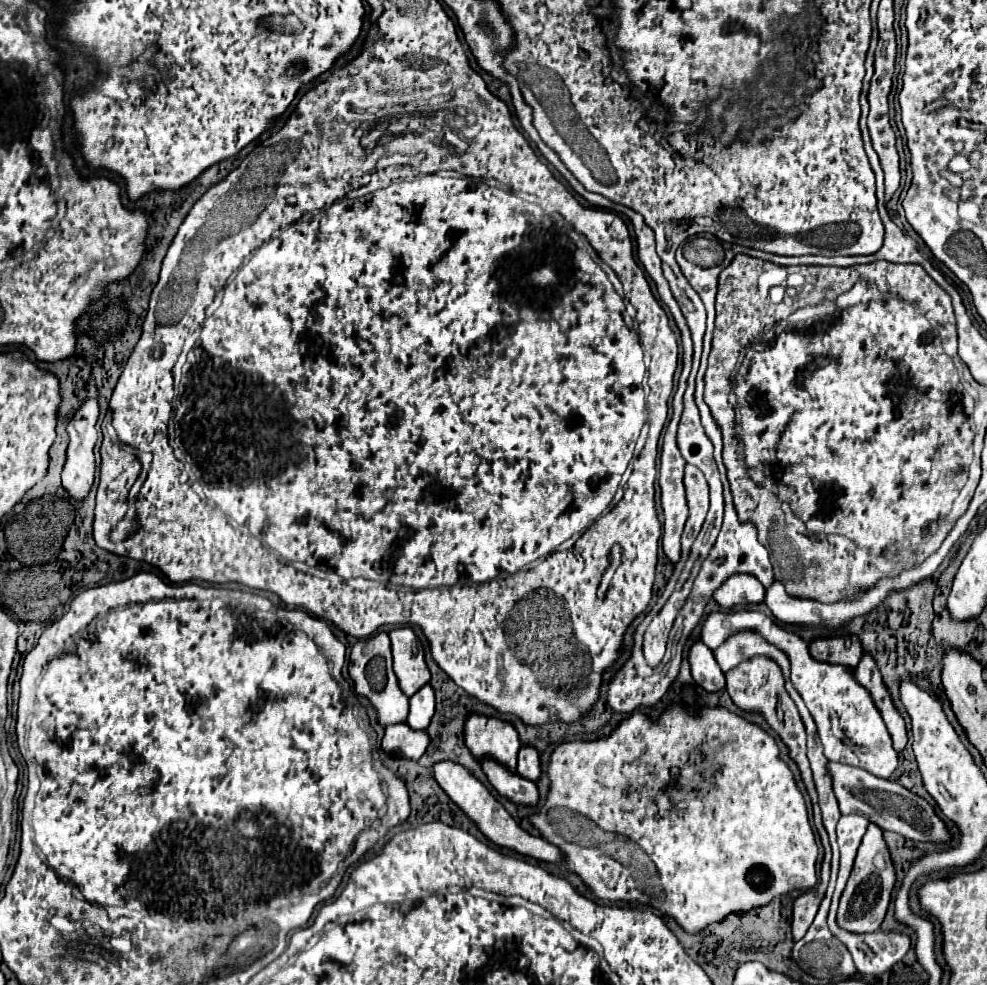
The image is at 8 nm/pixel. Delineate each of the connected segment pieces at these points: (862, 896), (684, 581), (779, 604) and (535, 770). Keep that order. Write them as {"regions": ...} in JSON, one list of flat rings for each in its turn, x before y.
{"regions":[[[868,824,868,830,858,848,854,872,850,874,848,884,840,898,838,924,848,932,872,932,880,928,886,910,890,906,894,886,896,886,896,868,890,856,890,848,882,836,882,830,876,824]],[[684,568,682,578,678,582,678,588,674,590,674,594,666,600,666,604,660,608,660,612,652,618,652,622,646,628,642,652,644,652,644,658,650,666,658,666,662,656,664,656,666,640,668,640,668,632,672,628,674,616,680,610,680,606,684,604,684,598,688,596,688,590,690,590,688,574,690,574,690,568]],[[774,580,766,588,764,602,780,622,824,624,824,606,820,606,820,602,814,600,790,596,780,580]],[[524,744,520,746,520,752,518,752,518,774,536,782,538,776,540,776,540,758,538,758,538,750,530,744]]]}

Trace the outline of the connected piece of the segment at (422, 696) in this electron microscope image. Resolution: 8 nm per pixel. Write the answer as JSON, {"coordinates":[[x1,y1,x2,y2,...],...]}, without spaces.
{"coordinates":[[424,684,410,698,410,714,408,714,406,722,414,730,426,730,432,714,434,714,434,690,430,684]]}

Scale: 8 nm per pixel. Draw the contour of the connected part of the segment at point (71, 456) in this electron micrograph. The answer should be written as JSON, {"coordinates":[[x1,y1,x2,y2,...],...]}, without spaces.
{"coordinates":[[88,400,68,422,70,444,66,450,62,486,76,502,84,502,94,484,96,458,92,450,98,438,94,428,96,420,98,420,98,400]]}

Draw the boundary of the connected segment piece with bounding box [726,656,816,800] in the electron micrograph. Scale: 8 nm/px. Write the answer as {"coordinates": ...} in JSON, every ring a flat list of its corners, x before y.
{"coordinates":[[752,656,752,658,740,662,736,668,726,672,726,690,728,690,730,698,736,702,736,706,740,706,742,710,756,710,756,712,764,714,764,718,768,720,772,730,776,734,780,734,784,744,790,748,790,758,798,764,798,768,802,772,802,780,808,790,808,796,810,796,810,800,814,800,816,788,814,788,814,780,812,780,810,762,806,758,806,728,796,710,796,704,792,702,792,698,788,696,786,688,784,688,784,676,782,676,780,666,766,656]]}

